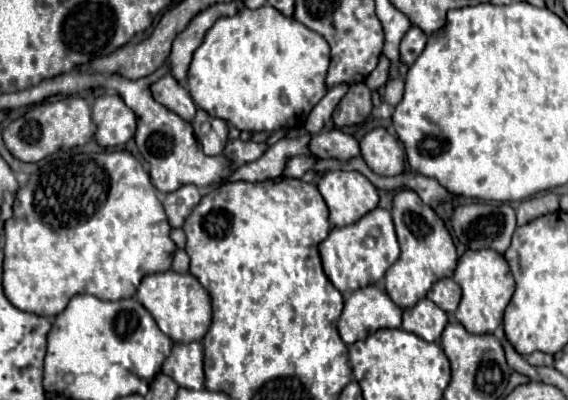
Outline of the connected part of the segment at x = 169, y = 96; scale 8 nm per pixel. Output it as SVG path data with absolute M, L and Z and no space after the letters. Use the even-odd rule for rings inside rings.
M163 76L159 82L155 82L151 86L153 98L157 102L161 102L165 108L173 110L175 114L179 114L181 118L185 118L187 122L191 122L195 118L195 102L191 98L191 94L173 78L173 76Z

